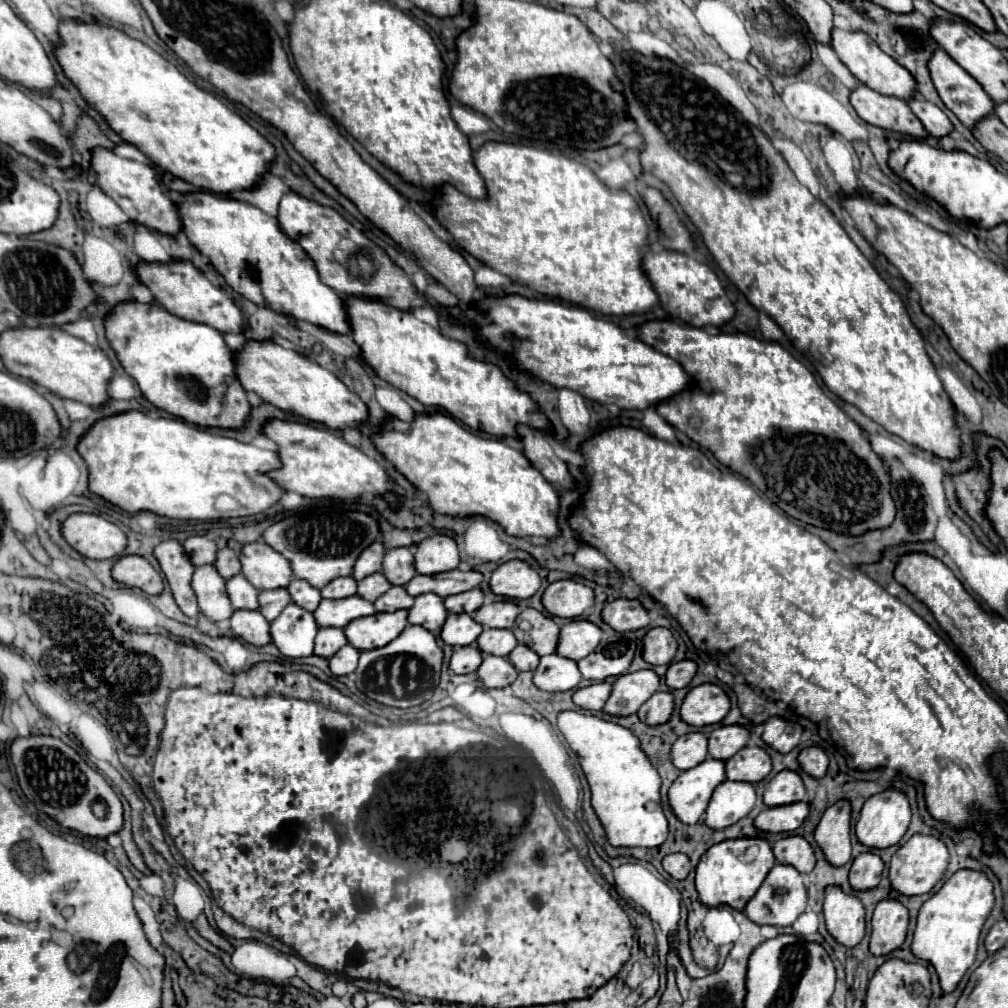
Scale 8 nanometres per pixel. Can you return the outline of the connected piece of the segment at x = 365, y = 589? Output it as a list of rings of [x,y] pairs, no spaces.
[[[376,572],[376,574],[370,574],[368,578],[360,580],[358,582],[358,596],[374,602],[376,598],[380,598],[392,584],[386,580],[386,576],[382,572]]]

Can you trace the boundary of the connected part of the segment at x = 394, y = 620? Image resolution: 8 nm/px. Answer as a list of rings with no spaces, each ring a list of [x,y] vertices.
[[[408,610],[378,612],[372,616],[352,620],[344,632],[352,646],[358,650],[372,650],[386,646],[408,626]]]

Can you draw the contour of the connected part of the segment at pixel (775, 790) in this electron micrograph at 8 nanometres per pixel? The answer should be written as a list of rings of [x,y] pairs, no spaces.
[[[782,770],[778,772],[766,786],[764,792],[764,804],[766,806],[784,806],[792,802],[800,802],[806,796],[804,782],[798,772],[792,770]]]

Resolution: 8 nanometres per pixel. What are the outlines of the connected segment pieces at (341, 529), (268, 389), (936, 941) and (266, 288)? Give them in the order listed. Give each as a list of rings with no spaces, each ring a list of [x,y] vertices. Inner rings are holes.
[[[312,500],[302,512],[290,514],[280,522],[266,528],[264,540],[280,550],[290,562],[296,578],[308,580],[316,588],[324,588],[330,580],[338,576],[350,576],[354,562],[380,536],[380,526],[376,518],[360,510],[344,506],[340,500]],[[328,502],[328,504],[324,504]]]
[[[246,340],[242,348],[234,350],[234,366],[244,390],[256,392],[264,402],[288,410],[304,420],[326,424],[332,430],[342,430],[352,426],[356,428],[368,416],[364,402],[360,402],[360,398],[356,398],[356,394],[352,394],[332,372],[272,340]]]
[[[958,870],[944,882],[940,892],[928,898],[918,914],[918,924],[914,930],[912,952],[934,964],[940,986],[944,992],[952,992],[962,980],[964,972],[974,964],[980,930],[994,906],[994,886],[984,872],[978,870]]]
[[[188,192],[184,194],[184,202],[178,202],[176,208],[182,232],[238,294],[258,306],[322,326],[330,332],[350,332],[342,296],[320,280],[314,262],[300,250],[298,242],[292,242],[292,238],[280,230],[274,216],[264,214],[254,204],[212,192]]]

